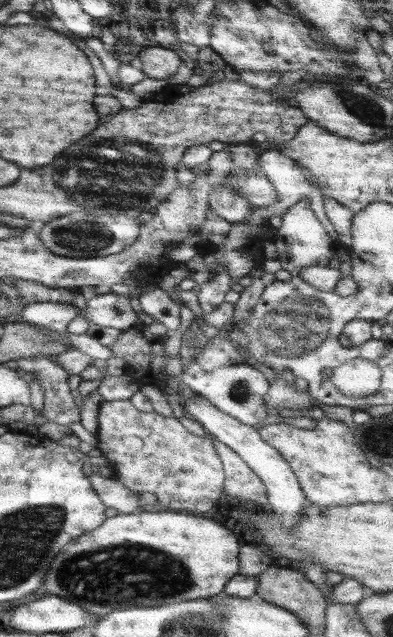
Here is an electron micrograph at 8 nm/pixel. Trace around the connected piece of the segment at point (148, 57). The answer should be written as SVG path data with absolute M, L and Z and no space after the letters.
M144 47L137 55L140 71L150 79L160 81L177 77L182 71L182 61L176 52L161 47Z

